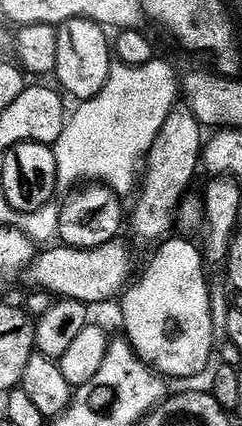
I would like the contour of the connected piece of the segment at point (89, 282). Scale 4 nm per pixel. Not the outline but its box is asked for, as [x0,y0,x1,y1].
[32,240,131,304]

